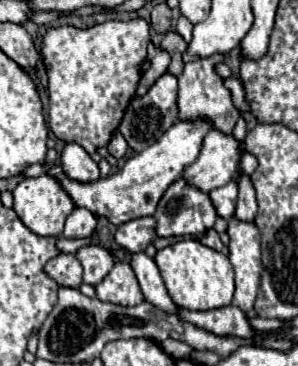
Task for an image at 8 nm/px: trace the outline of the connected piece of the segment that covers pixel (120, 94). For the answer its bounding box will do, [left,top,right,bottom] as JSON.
[41,19,149,153]

